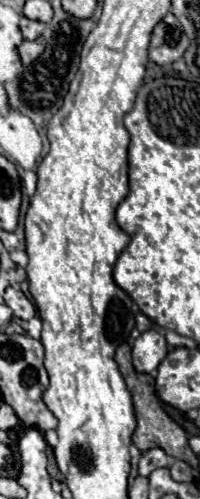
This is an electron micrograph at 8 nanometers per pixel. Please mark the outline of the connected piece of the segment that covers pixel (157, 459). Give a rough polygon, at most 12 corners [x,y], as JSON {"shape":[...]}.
{"shape":[[160,447],[142,453],[138,473],[148,477],[154,469],[168,467]]}

